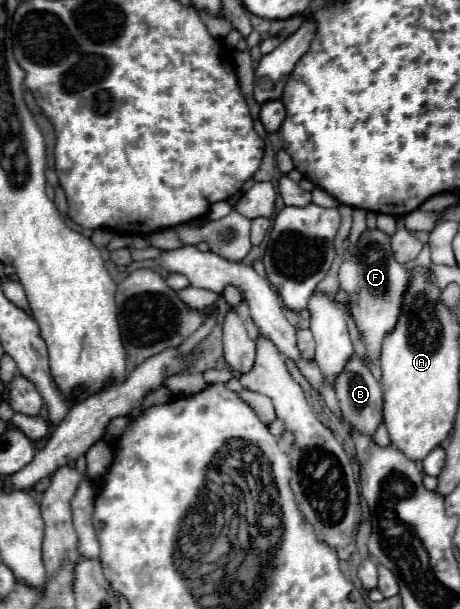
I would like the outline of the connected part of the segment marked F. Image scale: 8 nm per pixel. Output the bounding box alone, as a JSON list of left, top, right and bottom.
[339,229,411,363]

